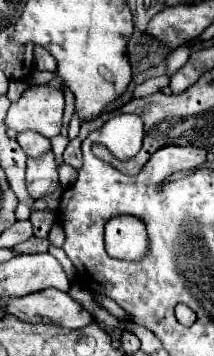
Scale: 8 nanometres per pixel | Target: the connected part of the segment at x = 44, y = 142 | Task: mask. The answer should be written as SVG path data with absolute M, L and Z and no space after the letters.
M24 131L24 133L18 133L16 141L20 143L20 147L26 151L28 157L40 157L40 153L46 153L50 149L50 141L36 133L36 131Z

